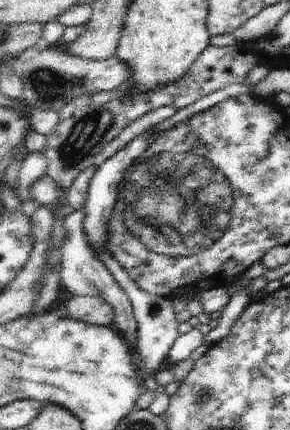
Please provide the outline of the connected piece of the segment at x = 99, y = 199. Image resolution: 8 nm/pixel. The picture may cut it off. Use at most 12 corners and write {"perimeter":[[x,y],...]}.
{"perimeter":[[144,133],[106,161],[85,207],[88,241],[110,249],[110,221],[126,171],[156,141]]}

